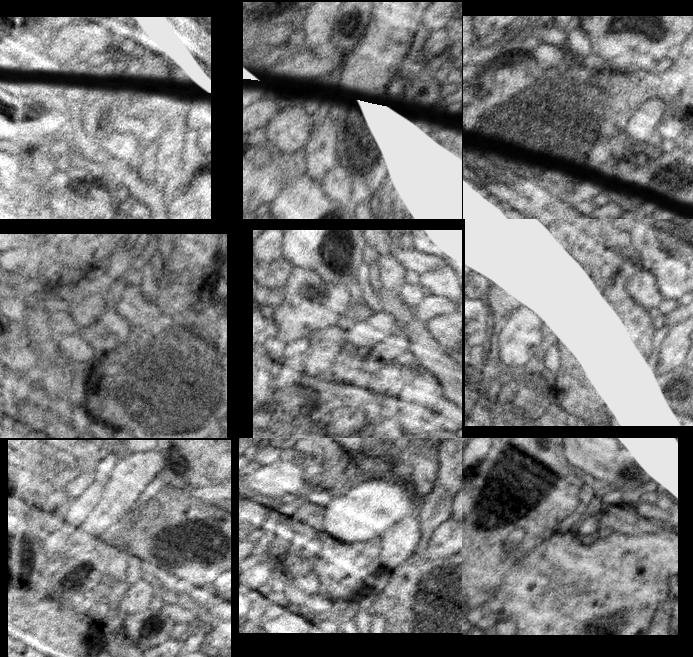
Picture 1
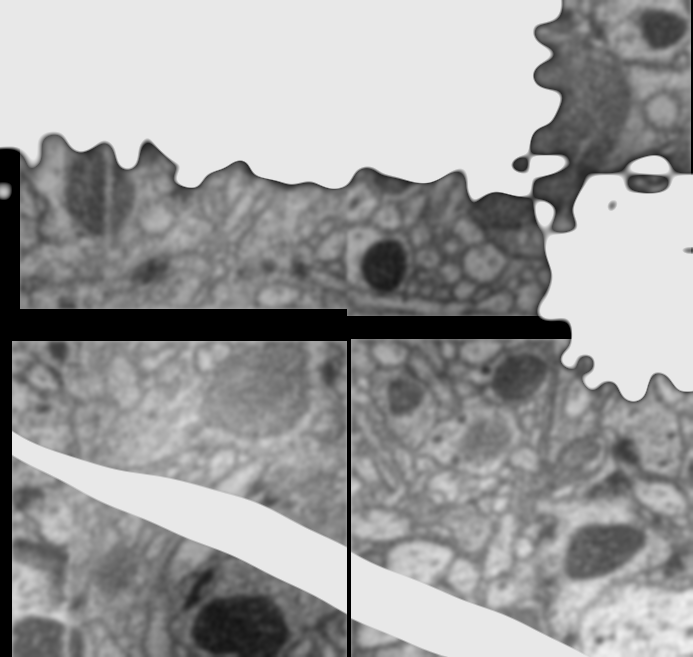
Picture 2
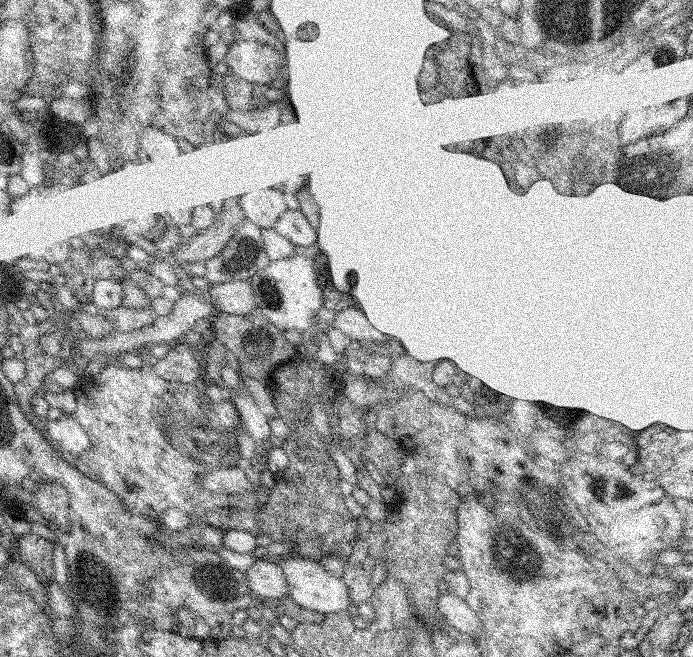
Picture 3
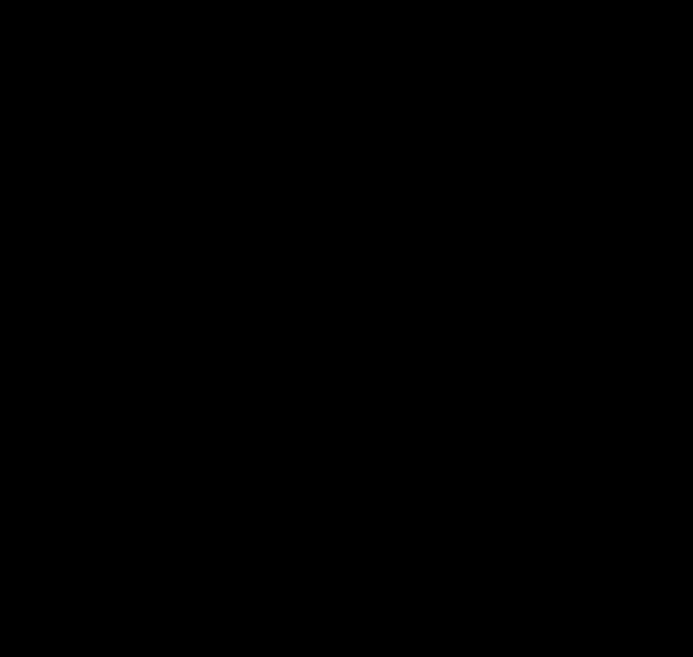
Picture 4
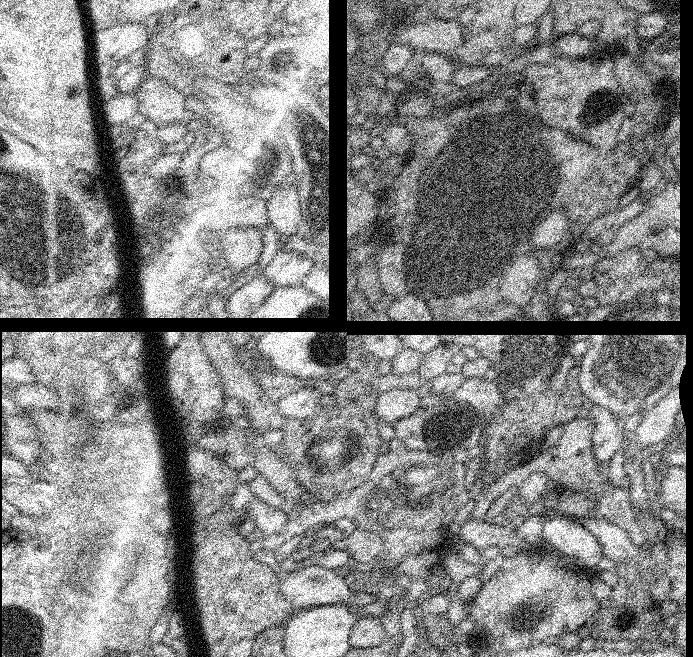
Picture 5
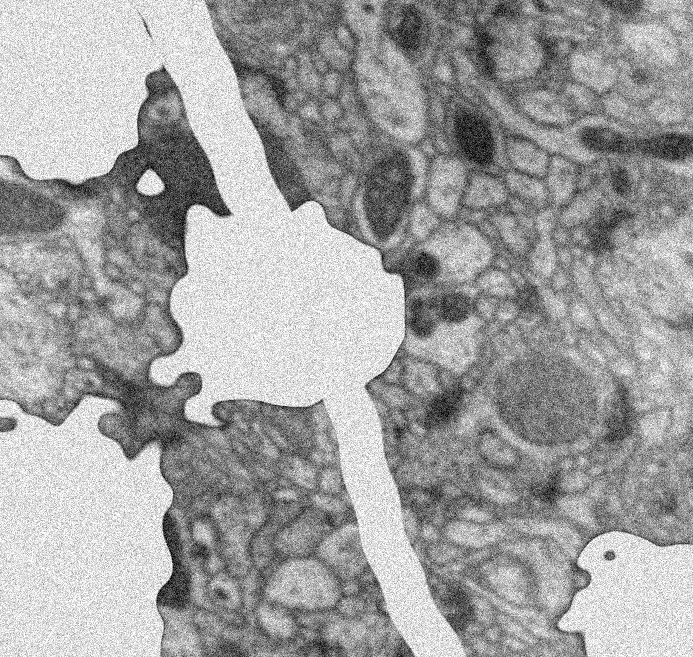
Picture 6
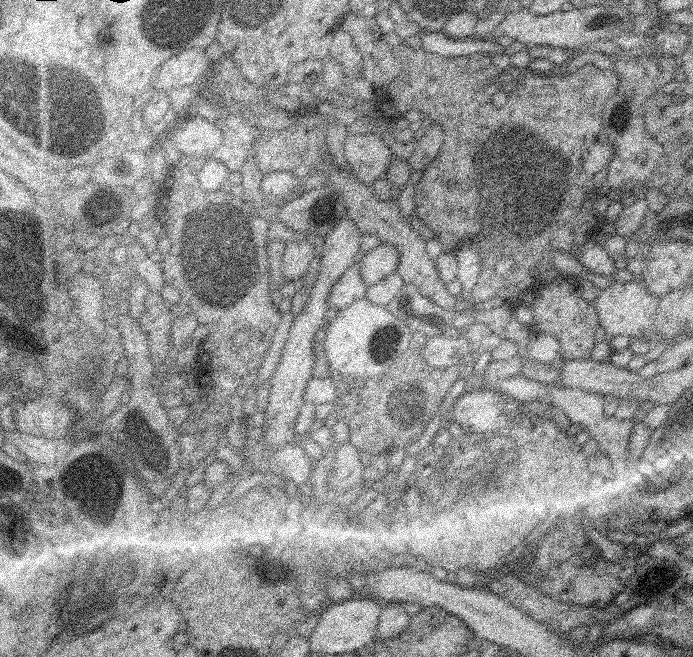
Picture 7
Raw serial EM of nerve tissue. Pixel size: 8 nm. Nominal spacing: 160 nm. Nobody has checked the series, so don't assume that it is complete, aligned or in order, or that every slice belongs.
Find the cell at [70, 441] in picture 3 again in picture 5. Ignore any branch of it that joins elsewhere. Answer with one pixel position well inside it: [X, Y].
[570, 536]

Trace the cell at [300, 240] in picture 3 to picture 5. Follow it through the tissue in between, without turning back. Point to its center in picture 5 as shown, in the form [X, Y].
[249, 298]

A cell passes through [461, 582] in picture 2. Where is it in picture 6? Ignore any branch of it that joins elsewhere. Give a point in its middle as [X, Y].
[277, 623]

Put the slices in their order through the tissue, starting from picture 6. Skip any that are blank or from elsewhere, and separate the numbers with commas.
6, 1, 2, 5, 7, 3

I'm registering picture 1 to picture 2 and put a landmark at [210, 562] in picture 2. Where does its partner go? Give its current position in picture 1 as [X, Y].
[160, 484]

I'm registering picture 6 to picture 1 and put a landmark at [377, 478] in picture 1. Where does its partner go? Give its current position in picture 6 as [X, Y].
[314, 554]

